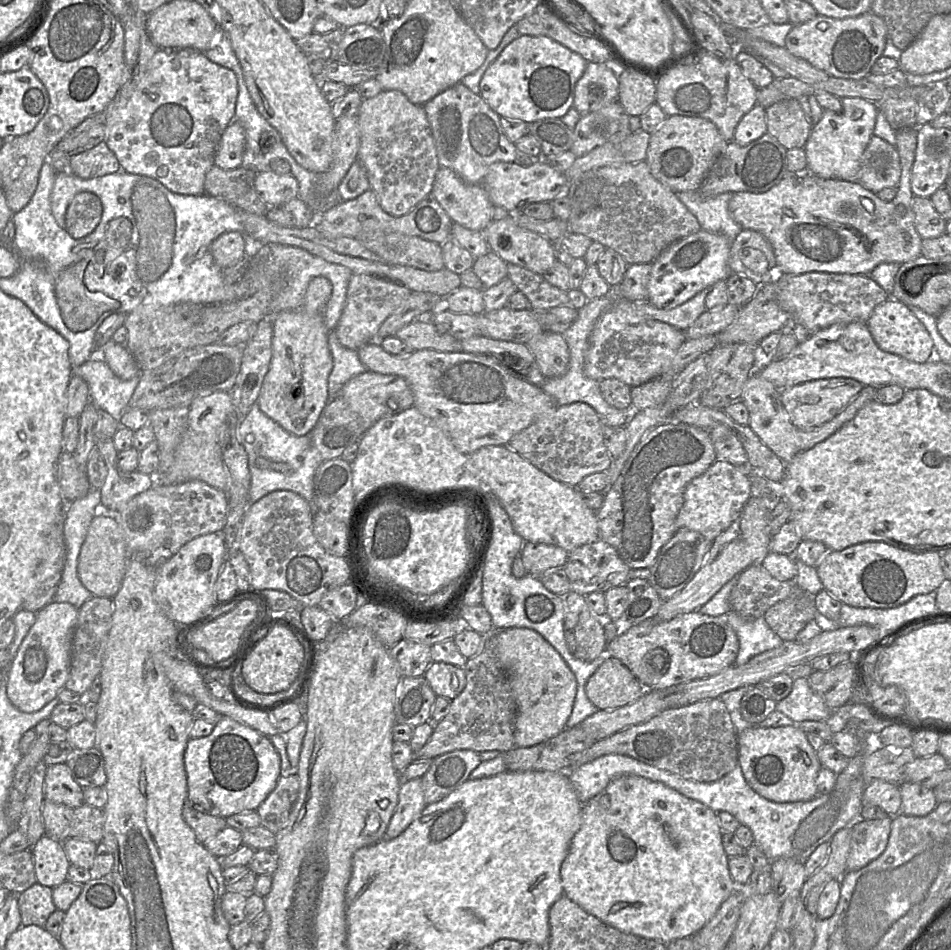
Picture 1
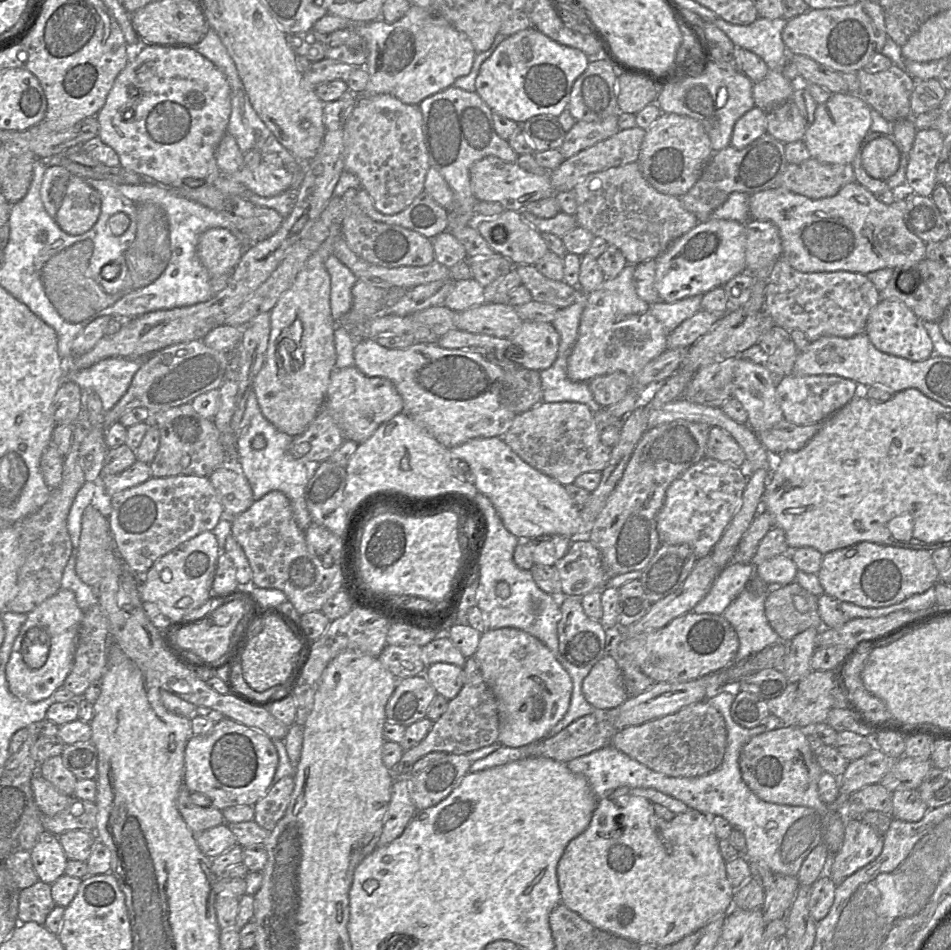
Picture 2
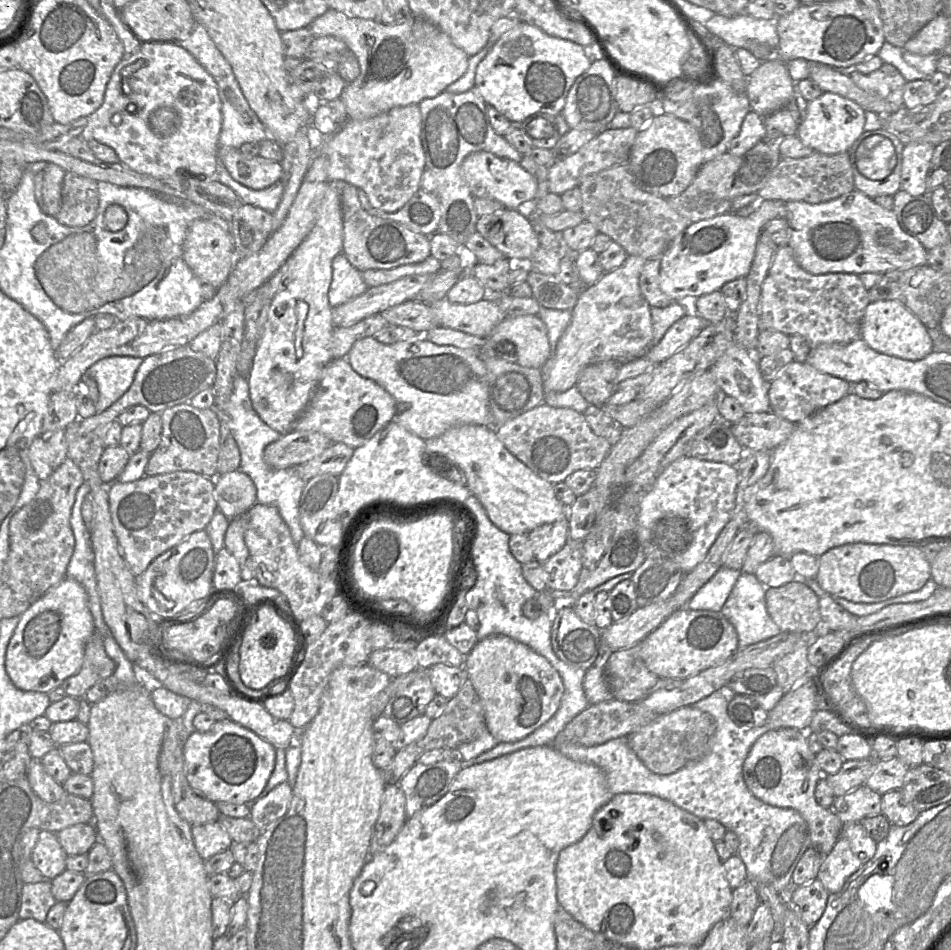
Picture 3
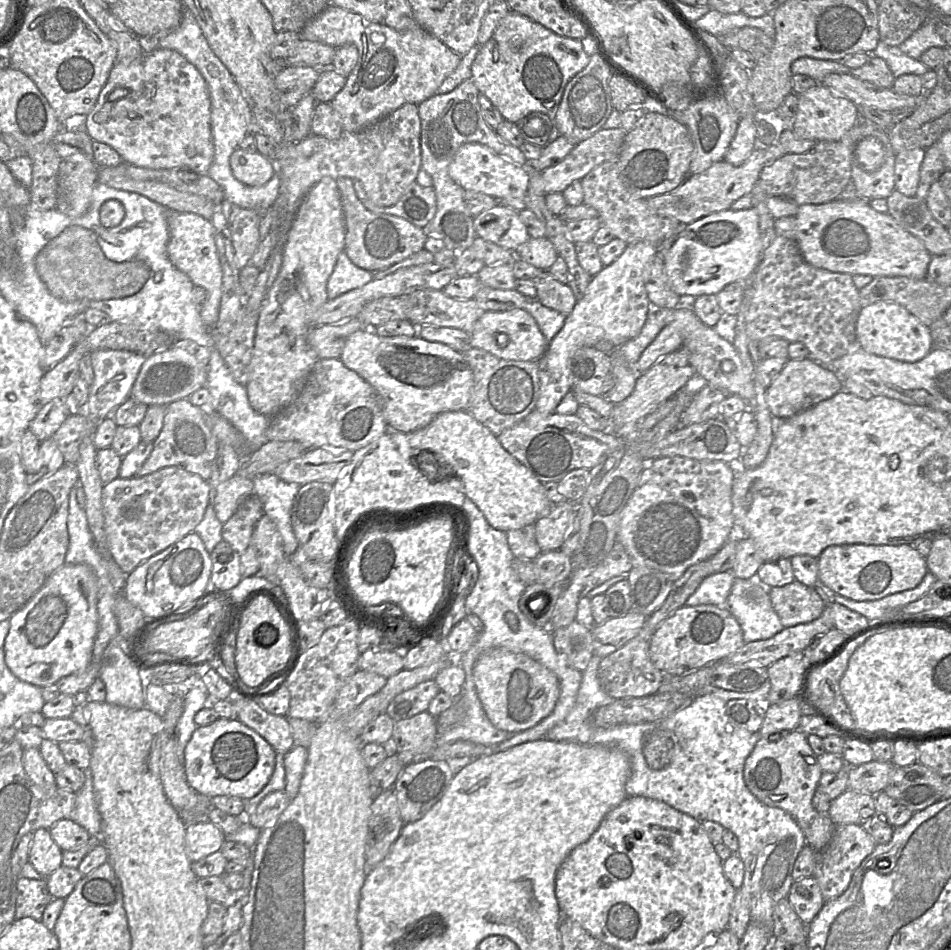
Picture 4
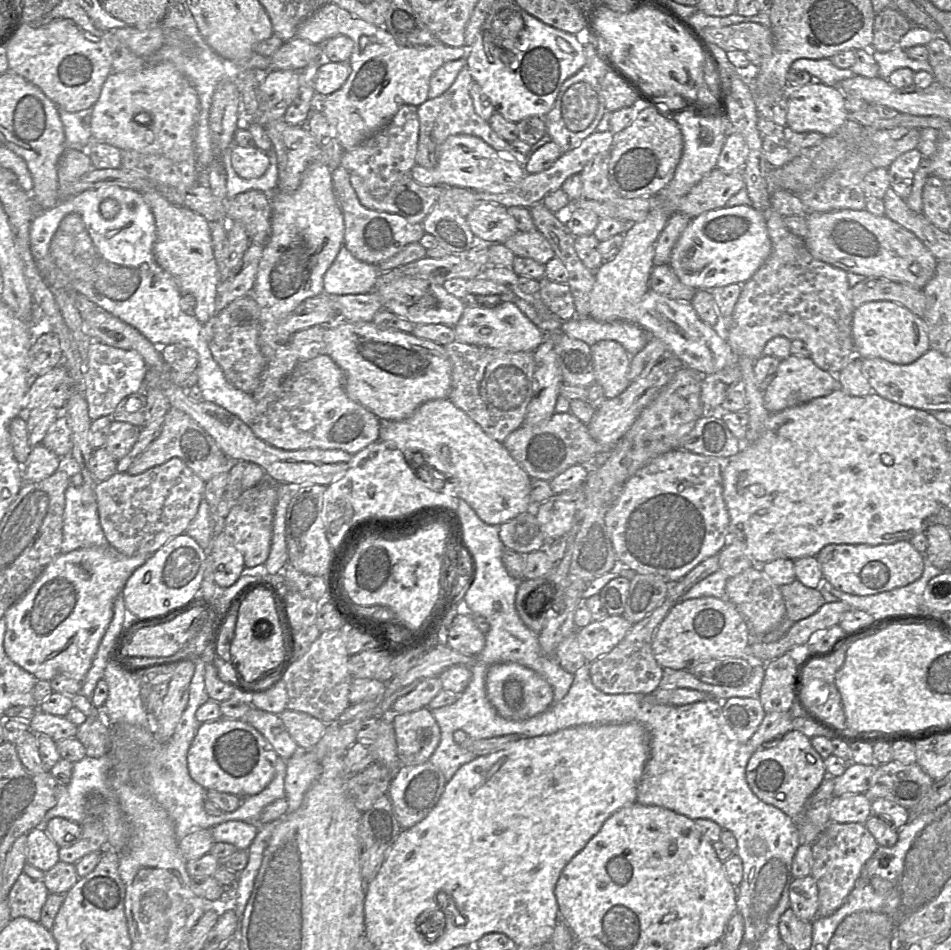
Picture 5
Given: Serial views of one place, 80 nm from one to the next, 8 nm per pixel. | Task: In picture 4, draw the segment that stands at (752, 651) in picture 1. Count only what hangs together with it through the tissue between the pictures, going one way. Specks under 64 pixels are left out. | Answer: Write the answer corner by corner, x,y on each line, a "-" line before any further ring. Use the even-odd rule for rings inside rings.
755,577
734,580
726,608
739,623
744,643
769,639
784,628
772,607
768,588

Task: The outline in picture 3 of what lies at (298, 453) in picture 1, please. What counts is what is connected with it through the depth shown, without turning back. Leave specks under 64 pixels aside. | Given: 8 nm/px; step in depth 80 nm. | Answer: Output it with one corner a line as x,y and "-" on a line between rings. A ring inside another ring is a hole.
237,373
234,379
233,391
225,407
219,413
219,419
225,417
229,429
235,439
240,453
239,470
247,474
256,486
256,502
274,506
278,509
284,522
287,524
293,541
298,544
304,537
299,521
299,500
308,481
304,481
296,472
296,467
273,469
266,464
263,458
264,448
278,440
281,434
267,425
254,410
247,382
247,375

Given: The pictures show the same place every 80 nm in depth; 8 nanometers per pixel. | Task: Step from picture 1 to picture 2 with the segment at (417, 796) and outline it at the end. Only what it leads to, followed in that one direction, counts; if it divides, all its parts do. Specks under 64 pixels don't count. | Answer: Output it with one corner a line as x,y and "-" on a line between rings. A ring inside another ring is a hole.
396,778
391,788
391,801
377,847
384,847
402,835
417,812
408,788
407,778

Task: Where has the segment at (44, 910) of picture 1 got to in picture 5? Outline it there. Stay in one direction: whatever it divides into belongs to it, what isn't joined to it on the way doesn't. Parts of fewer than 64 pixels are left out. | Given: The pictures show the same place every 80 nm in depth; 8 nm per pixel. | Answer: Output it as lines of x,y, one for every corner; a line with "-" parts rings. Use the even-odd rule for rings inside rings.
22,872
8,895
11,918
27,917
40,922
41,911
49,894
43,880
33,879

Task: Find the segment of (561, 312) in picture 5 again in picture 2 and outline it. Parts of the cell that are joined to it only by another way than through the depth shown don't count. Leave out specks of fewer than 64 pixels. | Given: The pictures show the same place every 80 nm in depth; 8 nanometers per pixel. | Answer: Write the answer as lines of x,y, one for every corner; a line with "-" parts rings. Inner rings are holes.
516,265
516,271
521,278
521,284
531,293
532,300
558,309
575,303
575,287
564,281
555,281
543,276
534,265

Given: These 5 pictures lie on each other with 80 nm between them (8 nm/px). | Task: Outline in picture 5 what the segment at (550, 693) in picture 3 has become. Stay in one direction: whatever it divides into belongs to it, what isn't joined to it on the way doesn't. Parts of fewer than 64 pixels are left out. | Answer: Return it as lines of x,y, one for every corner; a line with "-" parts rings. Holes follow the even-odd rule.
499,663
489,667
486,675
487,697
504,718
524,721
547,710
554,699
552,686
537,672
517,663

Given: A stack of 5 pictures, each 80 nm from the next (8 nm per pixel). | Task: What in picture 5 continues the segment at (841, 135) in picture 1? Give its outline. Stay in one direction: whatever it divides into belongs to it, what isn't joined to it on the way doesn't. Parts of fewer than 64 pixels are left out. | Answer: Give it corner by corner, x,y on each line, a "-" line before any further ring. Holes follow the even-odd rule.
813,80
800,88
787,90
786,98
788,98
787,126
794,132
818,132
828,137
834,135
849,120
845,95
838,87

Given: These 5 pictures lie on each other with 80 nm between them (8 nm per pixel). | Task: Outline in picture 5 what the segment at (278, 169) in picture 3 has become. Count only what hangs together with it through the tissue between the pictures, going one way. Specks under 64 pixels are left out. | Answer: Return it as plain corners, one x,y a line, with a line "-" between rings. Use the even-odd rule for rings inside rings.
234,143
230,147
231,164
236,174
244,179
261,177
270,165
267,152
258,147
242,147

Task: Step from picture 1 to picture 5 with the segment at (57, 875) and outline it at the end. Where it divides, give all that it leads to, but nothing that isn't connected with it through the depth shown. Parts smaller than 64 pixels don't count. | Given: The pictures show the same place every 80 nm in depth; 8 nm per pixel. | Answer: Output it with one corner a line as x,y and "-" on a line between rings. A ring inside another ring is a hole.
38,826
27,834
26,860
35,868
47,872
59,861
59,847
45,831

